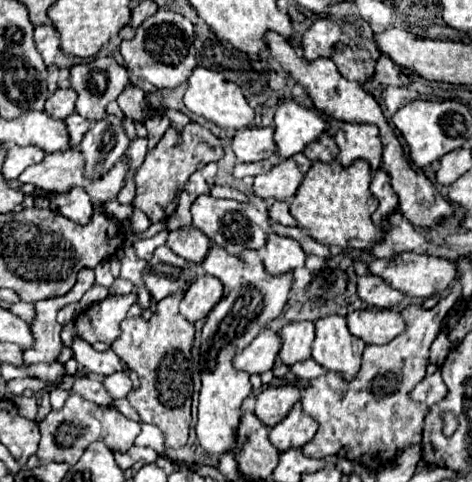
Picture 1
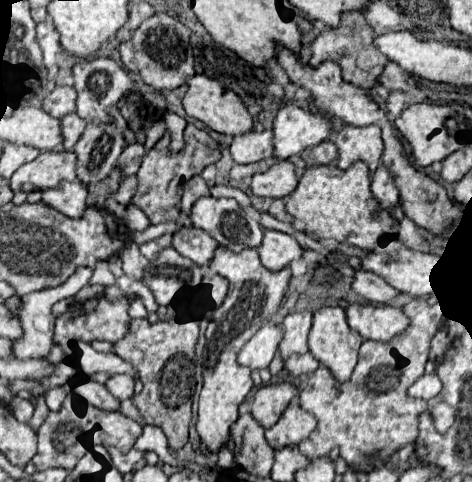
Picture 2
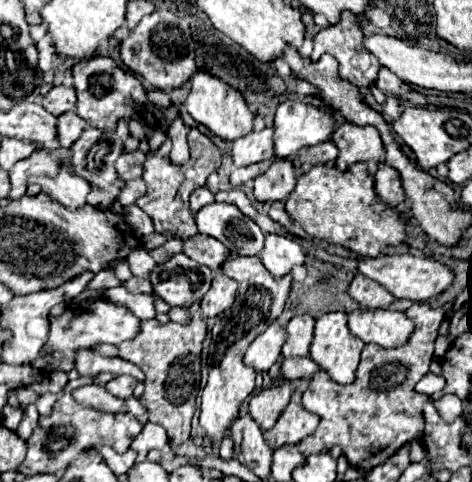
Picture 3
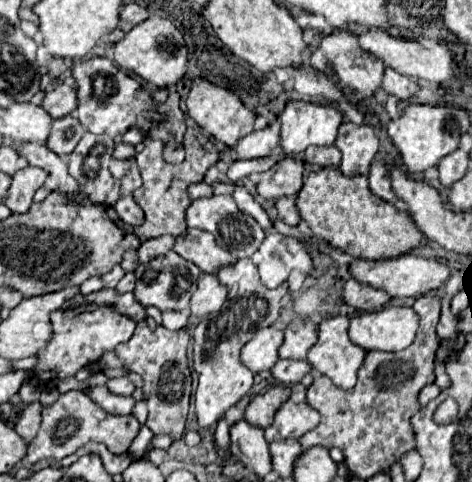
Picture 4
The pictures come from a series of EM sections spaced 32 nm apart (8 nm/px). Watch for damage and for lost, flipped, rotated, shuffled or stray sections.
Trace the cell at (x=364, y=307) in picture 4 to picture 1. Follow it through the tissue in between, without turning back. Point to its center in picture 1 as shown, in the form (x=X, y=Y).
(x=375, y=292)

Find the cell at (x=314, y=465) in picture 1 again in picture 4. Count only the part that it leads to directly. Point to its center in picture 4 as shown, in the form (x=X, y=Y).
(x=284, y=453)

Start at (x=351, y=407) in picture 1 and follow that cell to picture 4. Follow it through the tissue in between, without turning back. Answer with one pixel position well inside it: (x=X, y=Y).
(x=371, y=424)

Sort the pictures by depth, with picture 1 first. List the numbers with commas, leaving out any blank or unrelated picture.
1, 2, 3, 4

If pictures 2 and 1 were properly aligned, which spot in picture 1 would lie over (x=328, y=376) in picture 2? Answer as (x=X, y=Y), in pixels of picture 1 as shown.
(x=332, y=382)

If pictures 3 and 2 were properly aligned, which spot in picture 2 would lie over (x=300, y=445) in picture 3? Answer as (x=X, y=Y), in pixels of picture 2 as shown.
(x=300, y=446)

